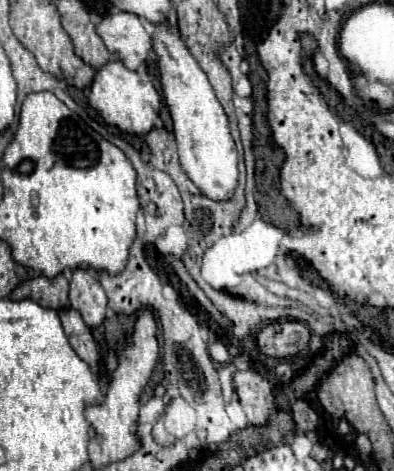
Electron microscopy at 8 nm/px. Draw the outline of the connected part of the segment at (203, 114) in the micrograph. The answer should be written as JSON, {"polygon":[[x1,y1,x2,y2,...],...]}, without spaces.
{"polygon":[[154,24,156,32,152,36,154,52,158,56,158,70,166,106,174,122,174,136,178,142,180,164,190,180,202,190,202,194,212,200,226,200,238,184,238,152,230,136,228,118,216,100,212,86,184,44,182,36,172,32,172,24]]}

